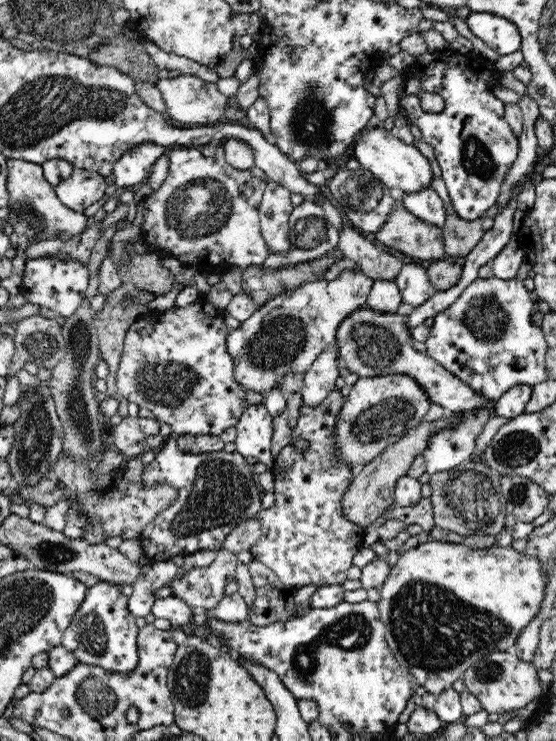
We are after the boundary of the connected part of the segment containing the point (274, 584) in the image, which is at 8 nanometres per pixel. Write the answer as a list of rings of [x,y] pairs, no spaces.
[[[255,559],[248,565],[256,591],[256,598],[249,612],[250,622],[254,626],[266,626],[275,621],[285,622],[296,617],[291,590],[279,585],[274,570]]]

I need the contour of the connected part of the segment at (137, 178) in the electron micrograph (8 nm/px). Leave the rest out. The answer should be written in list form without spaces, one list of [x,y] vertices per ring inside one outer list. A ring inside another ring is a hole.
[[[146,143],[128,150],[114,165],[114,184],[117,187],[137,189],[148,182],[154,162],[165,153],[165,149],[154,143]]]

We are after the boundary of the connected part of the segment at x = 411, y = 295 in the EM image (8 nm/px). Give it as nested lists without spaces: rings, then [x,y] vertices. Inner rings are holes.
[[[417,261],[404,263],[394,281],[399,286],[402,300],[415,307],[426,302],[435,291],[425,264]]]

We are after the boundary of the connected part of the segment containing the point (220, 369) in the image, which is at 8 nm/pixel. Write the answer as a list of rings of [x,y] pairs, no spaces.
[[[200,294],[190,305],[173,306],[158,312],[153,310],[136,317],[125,334],[116,387],[118,393],[138,407],[150,410],[159,424],[170,425],[172,434],[219,436],[228,428],[236,427],[242,414],[249,408],[245,391],[235,382],[232,375],[232,357],[224,352],[224,338],[228,327],[221,312],[207,294]]]

